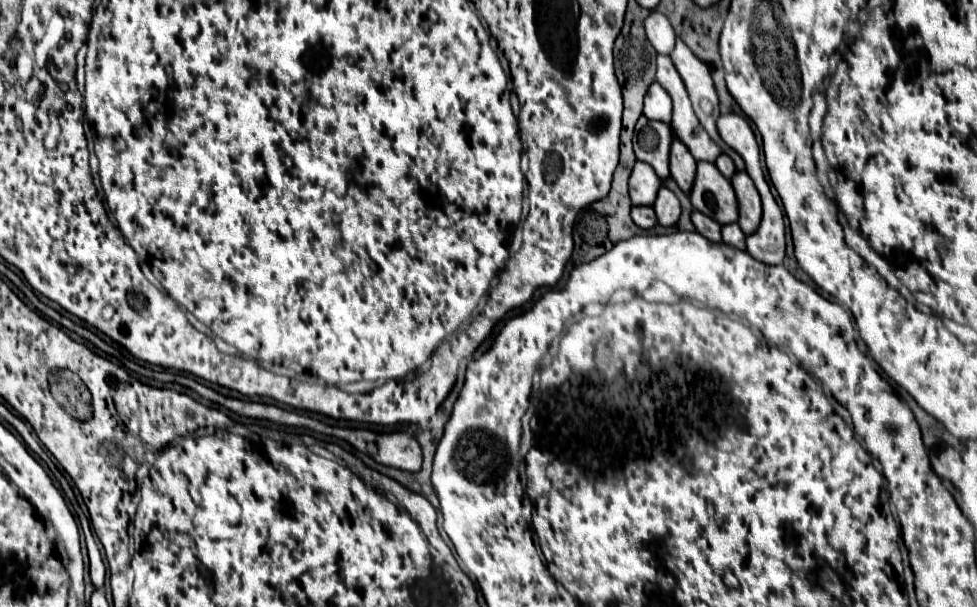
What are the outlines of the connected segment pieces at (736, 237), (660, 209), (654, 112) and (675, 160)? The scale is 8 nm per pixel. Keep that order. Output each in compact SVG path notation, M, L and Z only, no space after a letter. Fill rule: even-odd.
M737 223L725 225L721 233L723 233L723 241L725 241L727 245L733 245L733 247L745 251L745 235L743 235L743 231L739 229Z
M667 187L659 189L659 195L657 195L657 201L653 203L653 209L657 213L657 223L663 227L671 227L679 221L679 215L681 215L679 199Z
M653 83L649 87L649 91L647 91L643 115L647 119L657 119L657 121L669 123L669 119L671 119L671 103L669 103L669 95L665 93L663 87L659 87L659 83Z
M673 139L671 145L671 177L677 181L679 189L689 195L695 179L695 159L689 155L687 147L681 145L677 139Z

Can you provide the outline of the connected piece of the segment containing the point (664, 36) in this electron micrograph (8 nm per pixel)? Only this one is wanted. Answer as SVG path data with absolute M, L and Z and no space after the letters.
M659 11L649 13L649 17L645 19L645 33L657 53L669 55L669 51L673 51L675 33L673 33L673 27L669 25L669 19L663 13Z

